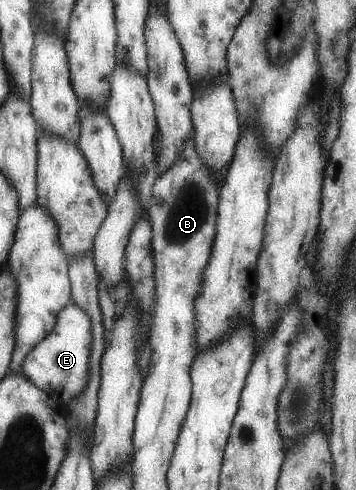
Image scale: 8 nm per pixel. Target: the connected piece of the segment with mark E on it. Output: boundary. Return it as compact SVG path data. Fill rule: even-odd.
M73 302L58 311L52 330L23 358L21 374L25 376L35 387L42 389L49 397L52 404L62 407L68 406L68 401L75 397L87 381L88 359L92 335L90 319Z

